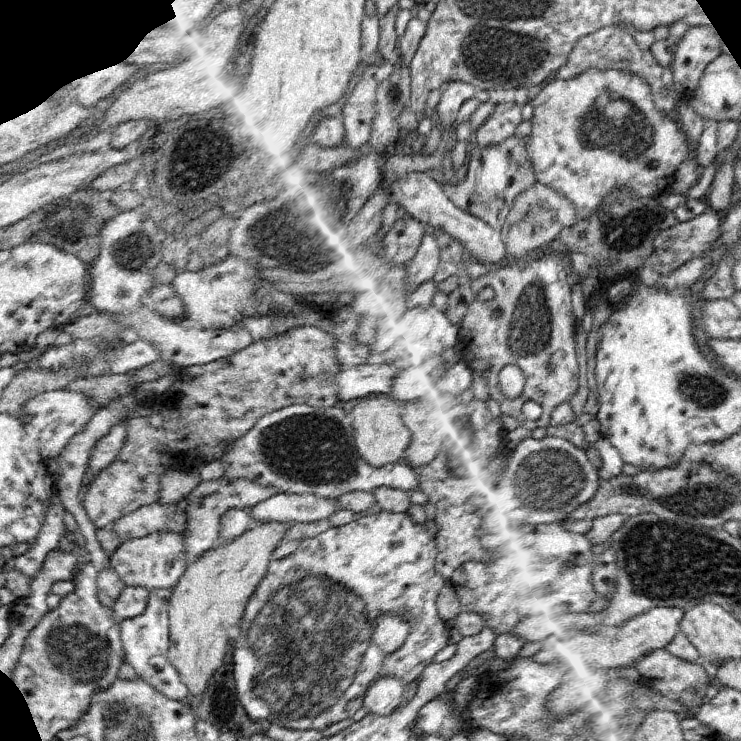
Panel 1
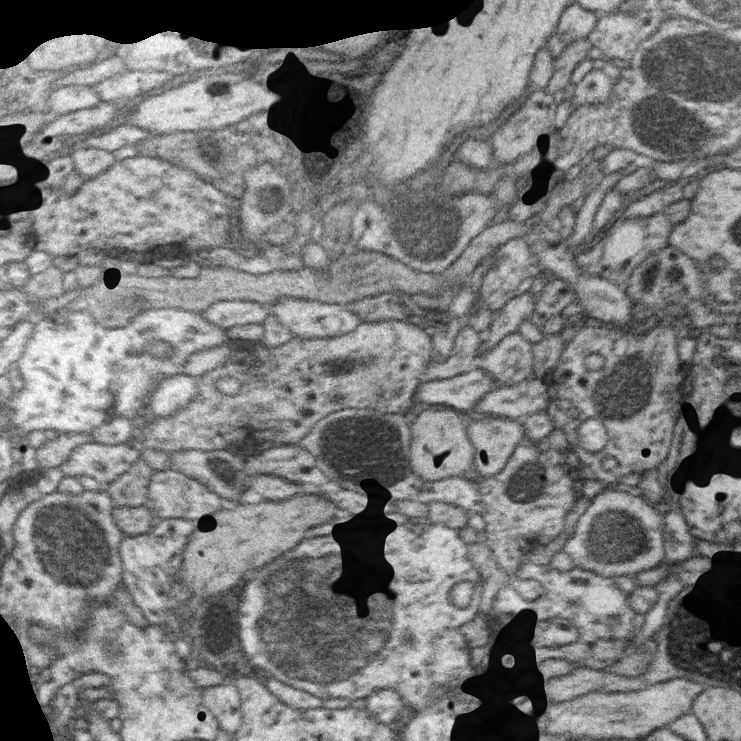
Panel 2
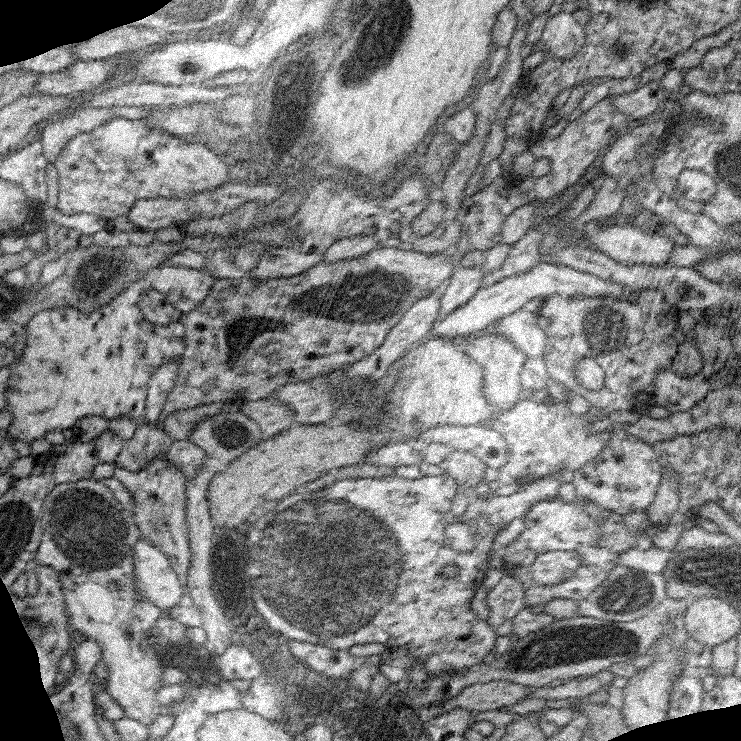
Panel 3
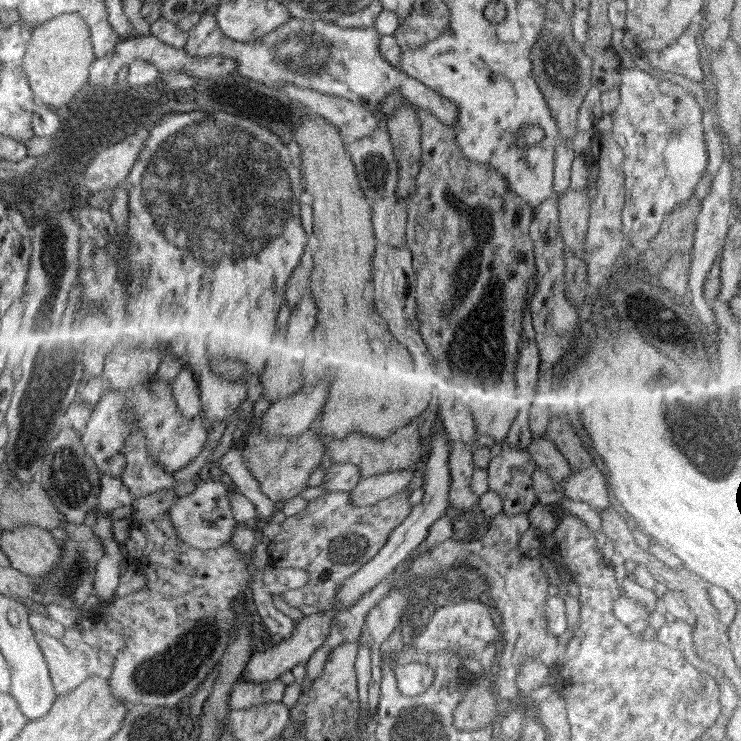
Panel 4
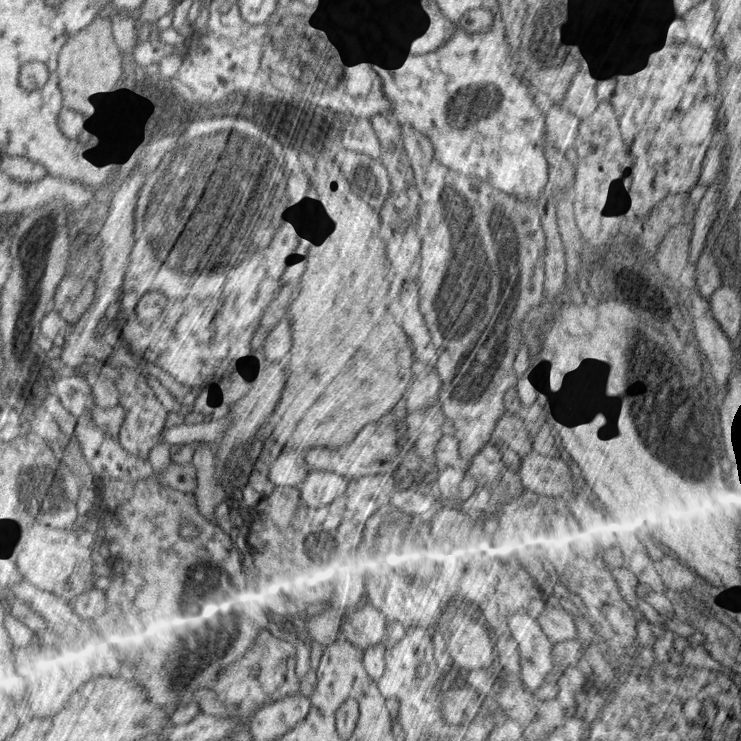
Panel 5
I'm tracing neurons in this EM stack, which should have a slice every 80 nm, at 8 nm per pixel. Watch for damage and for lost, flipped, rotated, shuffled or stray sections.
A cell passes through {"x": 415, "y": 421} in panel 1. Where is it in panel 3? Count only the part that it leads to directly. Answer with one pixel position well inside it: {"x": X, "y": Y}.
{"x": 501, "y": 361}

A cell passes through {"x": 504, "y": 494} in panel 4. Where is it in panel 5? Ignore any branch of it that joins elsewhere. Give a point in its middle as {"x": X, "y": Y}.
{"x": 486, "y": 467}

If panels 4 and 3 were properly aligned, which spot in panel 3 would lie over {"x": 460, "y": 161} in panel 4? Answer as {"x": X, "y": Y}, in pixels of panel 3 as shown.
{"x": 197, "y": 364}

